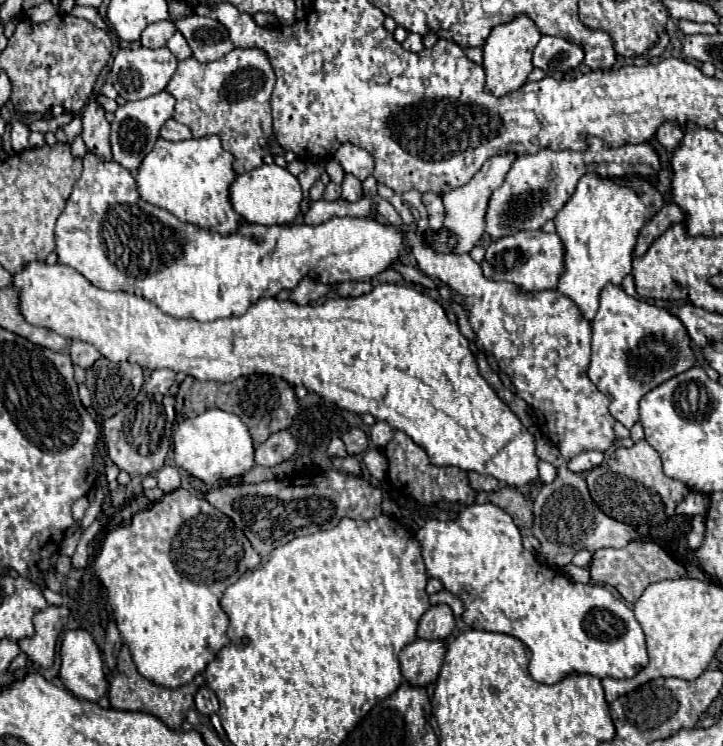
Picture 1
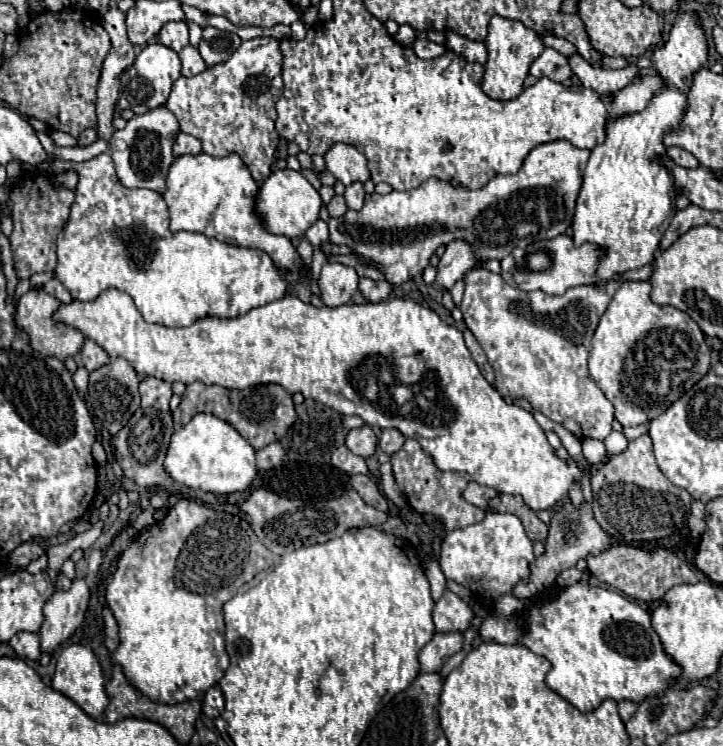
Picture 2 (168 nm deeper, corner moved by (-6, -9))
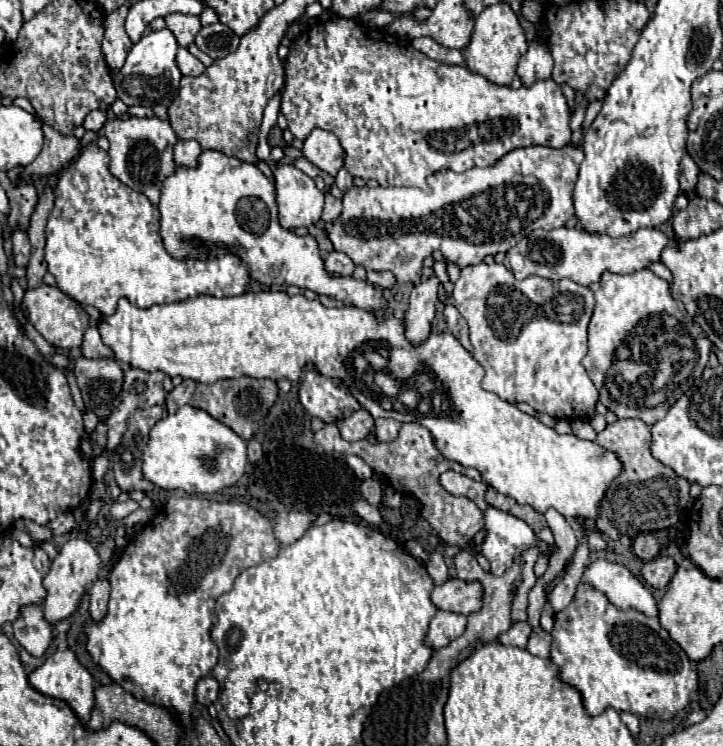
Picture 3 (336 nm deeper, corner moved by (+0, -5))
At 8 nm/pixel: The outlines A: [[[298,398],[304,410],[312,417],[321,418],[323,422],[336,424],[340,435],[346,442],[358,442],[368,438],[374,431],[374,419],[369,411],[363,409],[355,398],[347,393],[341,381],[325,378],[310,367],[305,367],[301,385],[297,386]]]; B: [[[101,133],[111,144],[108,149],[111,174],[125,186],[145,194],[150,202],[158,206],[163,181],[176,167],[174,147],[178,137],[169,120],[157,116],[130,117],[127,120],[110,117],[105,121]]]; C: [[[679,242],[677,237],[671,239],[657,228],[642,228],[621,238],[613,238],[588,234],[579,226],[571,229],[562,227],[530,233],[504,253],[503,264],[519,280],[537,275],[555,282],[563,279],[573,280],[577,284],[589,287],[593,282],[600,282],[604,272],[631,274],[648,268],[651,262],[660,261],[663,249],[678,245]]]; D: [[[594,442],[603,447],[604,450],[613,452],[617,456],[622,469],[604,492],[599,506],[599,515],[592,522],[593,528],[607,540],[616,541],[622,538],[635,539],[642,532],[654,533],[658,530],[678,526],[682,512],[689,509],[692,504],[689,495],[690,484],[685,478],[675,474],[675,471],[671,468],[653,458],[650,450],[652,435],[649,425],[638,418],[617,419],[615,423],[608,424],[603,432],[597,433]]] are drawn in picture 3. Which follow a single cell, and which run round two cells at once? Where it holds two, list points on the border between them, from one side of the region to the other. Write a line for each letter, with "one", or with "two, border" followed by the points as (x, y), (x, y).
A: two, border (361, 408), (356, 409), (347, 417), (335, 423)
B: one
C: one
D: one

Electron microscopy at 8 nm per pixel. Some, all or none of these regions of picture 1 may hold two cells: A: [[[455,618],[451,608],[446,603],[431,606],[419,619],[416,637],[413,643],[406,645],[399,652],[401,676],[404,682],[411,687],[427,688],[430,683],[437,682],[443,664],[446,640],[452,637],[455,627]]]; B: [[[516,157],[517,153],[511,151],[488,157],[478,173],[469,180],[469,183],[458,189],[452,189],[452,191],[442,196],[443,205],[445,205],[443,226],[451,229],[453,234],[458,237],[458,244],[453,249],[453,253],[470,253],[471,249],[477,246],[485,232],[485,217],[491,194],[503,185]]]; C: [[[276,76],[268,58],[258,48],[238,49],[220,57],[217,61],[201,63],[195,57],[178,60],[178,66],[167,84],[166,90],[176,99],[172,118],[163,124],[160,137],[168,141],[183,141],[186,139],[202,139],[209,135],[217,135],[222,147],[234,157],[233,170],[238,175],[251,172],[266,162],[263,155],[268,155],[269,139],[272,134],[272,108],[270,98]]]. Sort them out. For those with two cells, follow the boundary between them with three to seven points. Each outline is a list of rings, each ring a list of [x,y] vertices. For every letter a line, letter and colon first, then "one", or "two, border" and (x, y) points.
A: two, border (418, 638), (443, 640), (445, 642)
B: one
C: two, border (171, 118), (182, 122), (188, 128), (192, 137)

